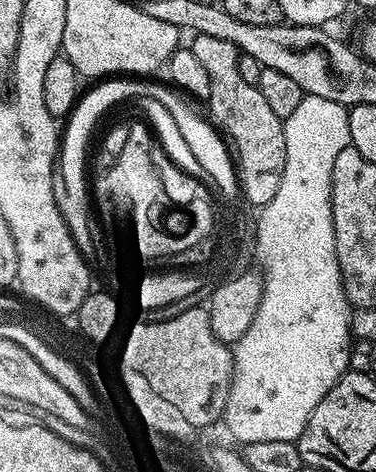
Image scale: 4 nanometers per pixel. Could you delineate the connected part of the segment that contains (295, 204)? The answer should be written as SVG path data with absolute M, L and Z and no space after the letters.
M304 95L301 105L297 105L297 110L291 113L287 119L282 120L283 132L285 133L285 169L281 173L281 185L273 197L273 201L261 208L258 212L257 222L259 223L262 259L266 262L270 272L270 283L268 283L266 299L264 299L262 311L259 312L259 319L253 321L239 342L234 344L233 354L235 356L235 381L231 385L231 396L227 402L225 412L225 424L231 430L231 435L235 439L240 439L240 444L246 445L257 441L289 441L290 443L298 440L299 434L305 429L313 409L333 389L333 385L349 369L347 363L351 359L351 314L353 308L347 299L347 294L343 288L343 274L339 268L339 258L337 257L337 245L335 244L335 230L333 229L333 205L331 204L331 182L333 181L333 164L337 162L337 156L341 149L351 146L351 134L349 133L348 108L341 106L337 101L328 101L326 97L316 95Z

